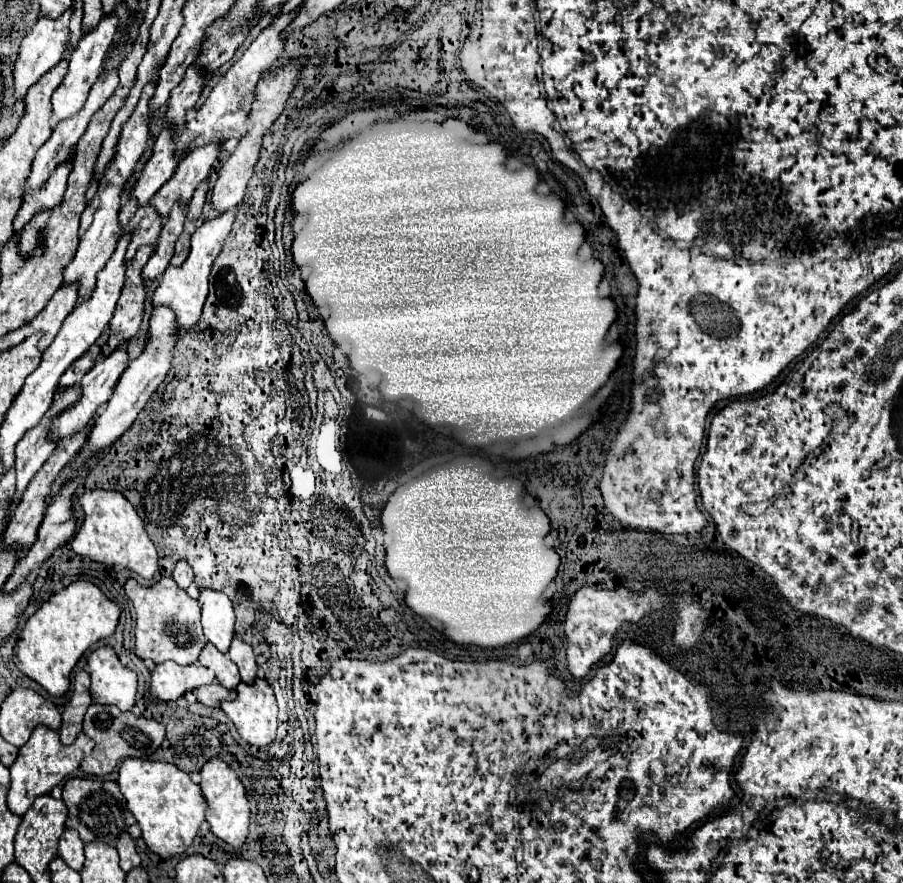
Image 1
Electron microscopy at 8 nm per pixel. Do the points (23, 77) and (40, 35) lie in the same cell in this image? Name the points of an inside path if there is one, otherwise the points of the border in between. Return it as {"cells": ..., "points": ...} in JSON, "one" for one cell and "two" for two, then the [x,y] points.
{"cells":"one","points":[[33,56]]}

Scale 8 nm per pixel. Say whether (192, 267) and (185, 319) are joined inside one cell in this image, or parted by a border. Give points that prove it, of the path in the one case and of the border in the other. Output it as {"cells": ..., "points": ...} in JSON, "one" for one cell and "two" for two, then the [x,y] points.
{"cells":"one","points":[[191,288]]}

